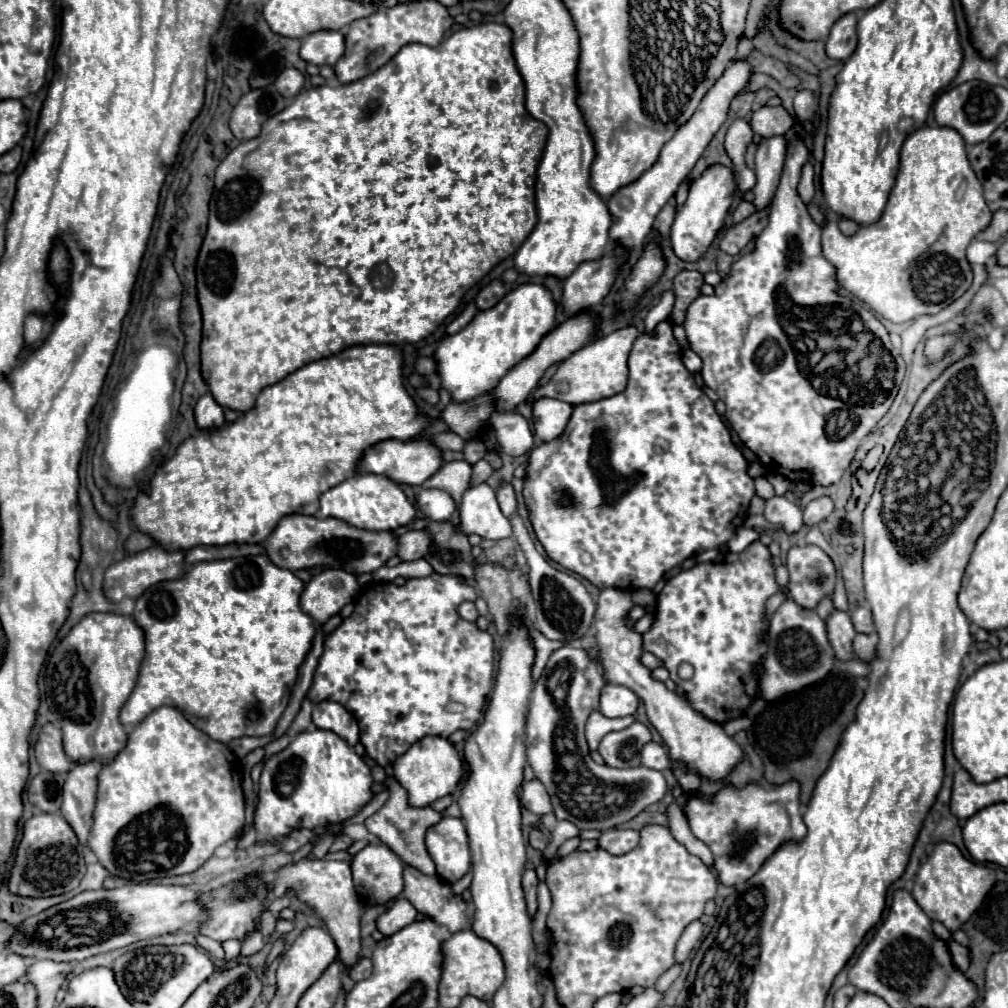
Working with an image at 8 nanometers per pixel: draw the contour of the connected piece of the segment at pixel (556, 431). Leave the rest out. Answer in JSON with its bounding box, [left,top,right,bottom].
[532,398,572,442]

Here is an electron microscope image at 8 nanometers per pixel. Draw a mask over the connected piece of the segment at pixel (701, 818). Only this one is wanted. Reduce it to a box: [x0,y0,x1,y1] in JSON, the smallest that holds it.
[684,780,806,886]

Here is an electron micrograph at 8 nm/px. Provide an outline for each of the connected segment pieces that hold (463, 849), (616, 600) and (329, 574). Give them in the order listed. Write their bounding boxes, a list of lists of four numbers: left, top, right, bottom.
[[426,816,470,882],[594,588,744,794],[300,570,358,624]]

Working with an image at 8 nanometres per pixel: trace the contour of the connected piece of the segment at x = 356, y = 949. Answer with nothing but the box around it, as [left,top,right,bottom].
[272,858,362,968]

